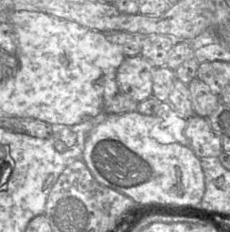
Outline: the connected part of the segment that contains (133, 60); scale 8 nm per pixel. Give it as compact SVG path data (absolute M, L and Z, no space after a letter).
M142 55L125 57L117 70L119 92L142 102L153 95L155 67Z

